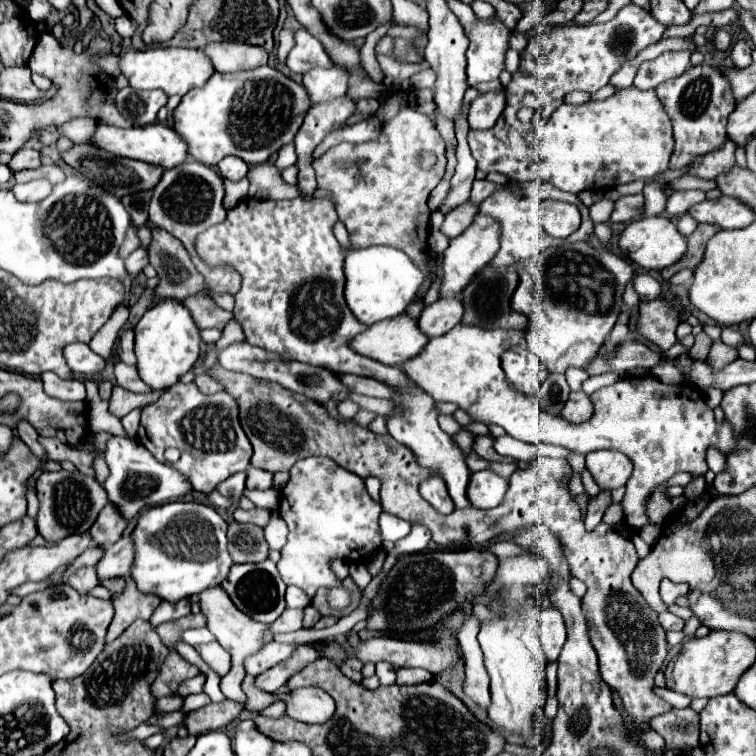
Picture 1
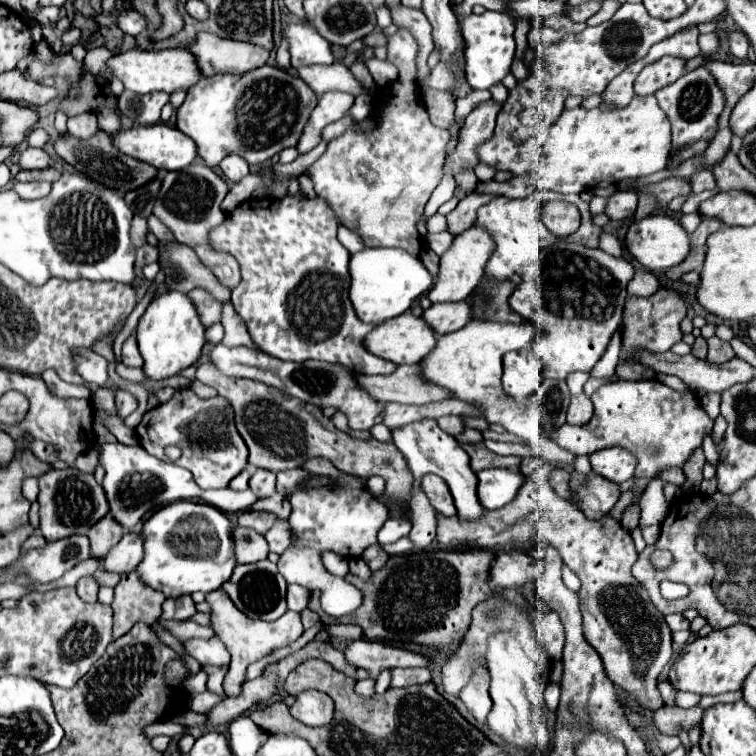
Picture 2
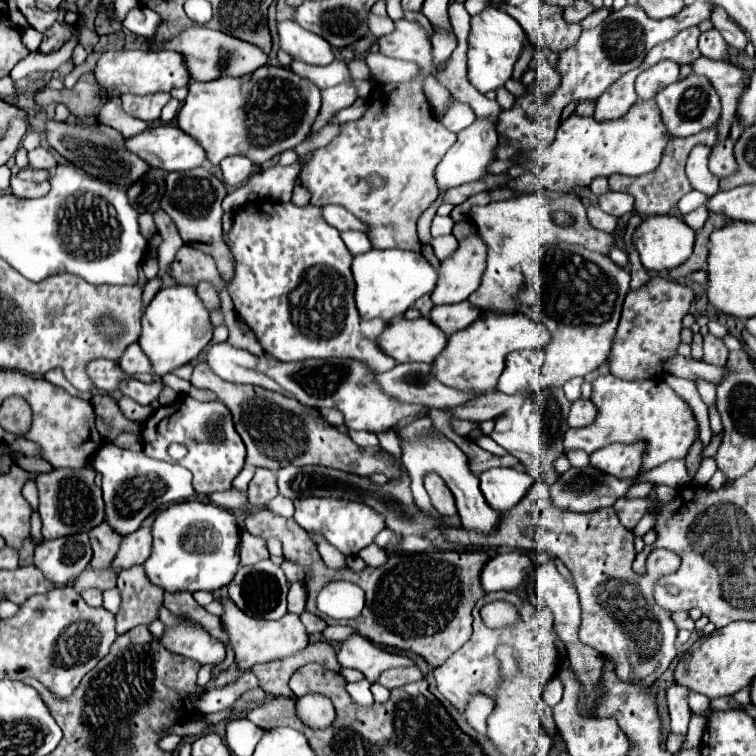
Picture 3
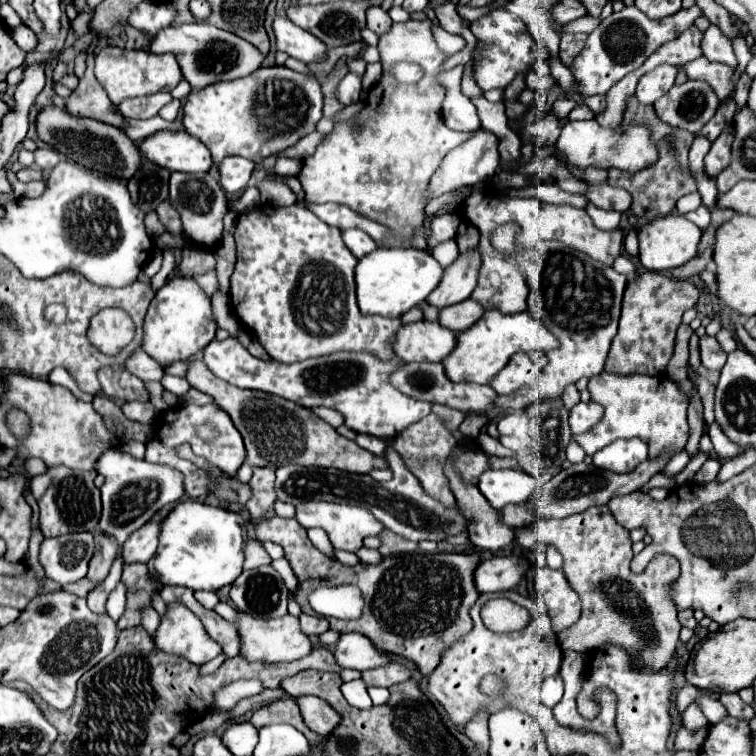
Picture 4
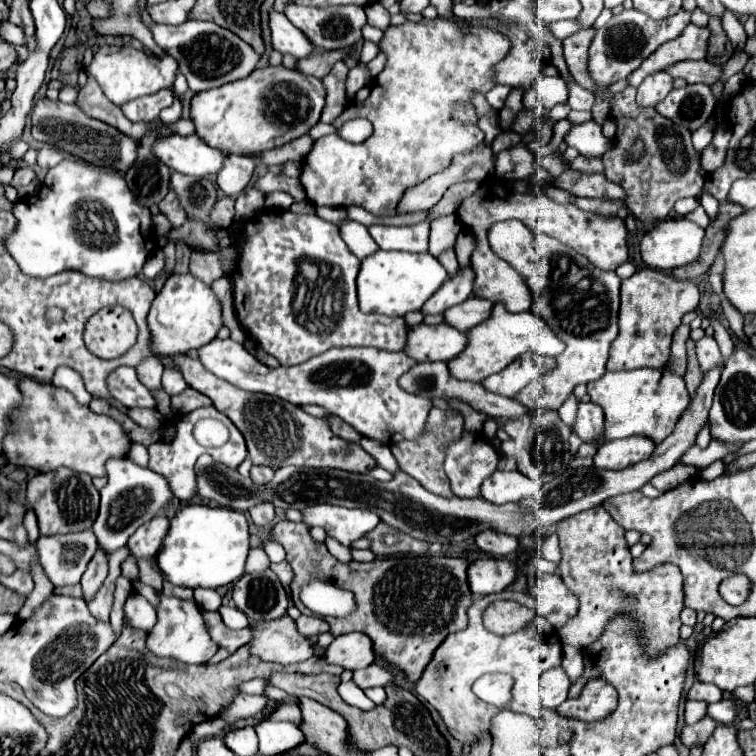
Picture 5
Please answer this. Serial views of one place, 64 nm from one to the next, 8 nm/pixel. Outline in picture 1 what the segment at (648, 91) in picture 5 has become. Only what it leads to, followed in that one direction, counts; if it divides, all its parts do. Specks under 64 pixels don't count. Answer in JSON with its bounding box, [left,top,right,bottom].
[634,52,690,90]

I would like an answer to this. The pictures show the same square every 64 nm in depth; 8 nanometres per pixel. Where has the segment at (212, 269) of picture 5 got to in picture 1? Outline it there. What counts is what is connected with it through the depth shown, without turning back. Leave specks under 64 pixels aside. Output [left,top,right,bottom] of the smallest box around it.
[184,294,232,330]

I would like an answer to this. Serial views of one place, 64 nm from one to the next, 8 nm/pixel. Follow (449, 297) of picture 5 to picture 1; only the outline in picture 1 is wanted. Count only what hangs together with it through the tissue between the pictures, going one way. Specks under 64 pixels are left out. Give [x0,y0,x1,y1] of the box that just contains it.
[438,216,500,298]

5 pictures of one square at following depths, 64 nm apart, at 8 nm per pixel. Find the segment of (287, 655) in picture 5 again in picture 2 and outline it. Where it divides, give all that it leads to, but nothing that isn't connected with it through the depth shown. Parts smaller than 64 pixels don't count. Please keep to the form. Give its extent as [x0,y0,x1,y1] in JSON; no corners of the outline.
[206,590,304,696]

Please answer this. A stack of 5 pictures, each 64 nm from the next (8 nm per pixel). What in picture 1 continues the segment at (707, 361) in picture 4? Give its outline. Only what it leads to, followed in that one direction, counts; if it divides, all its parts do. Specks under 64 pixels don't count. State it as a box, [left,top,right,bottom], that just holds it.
[708,340,738,368]

